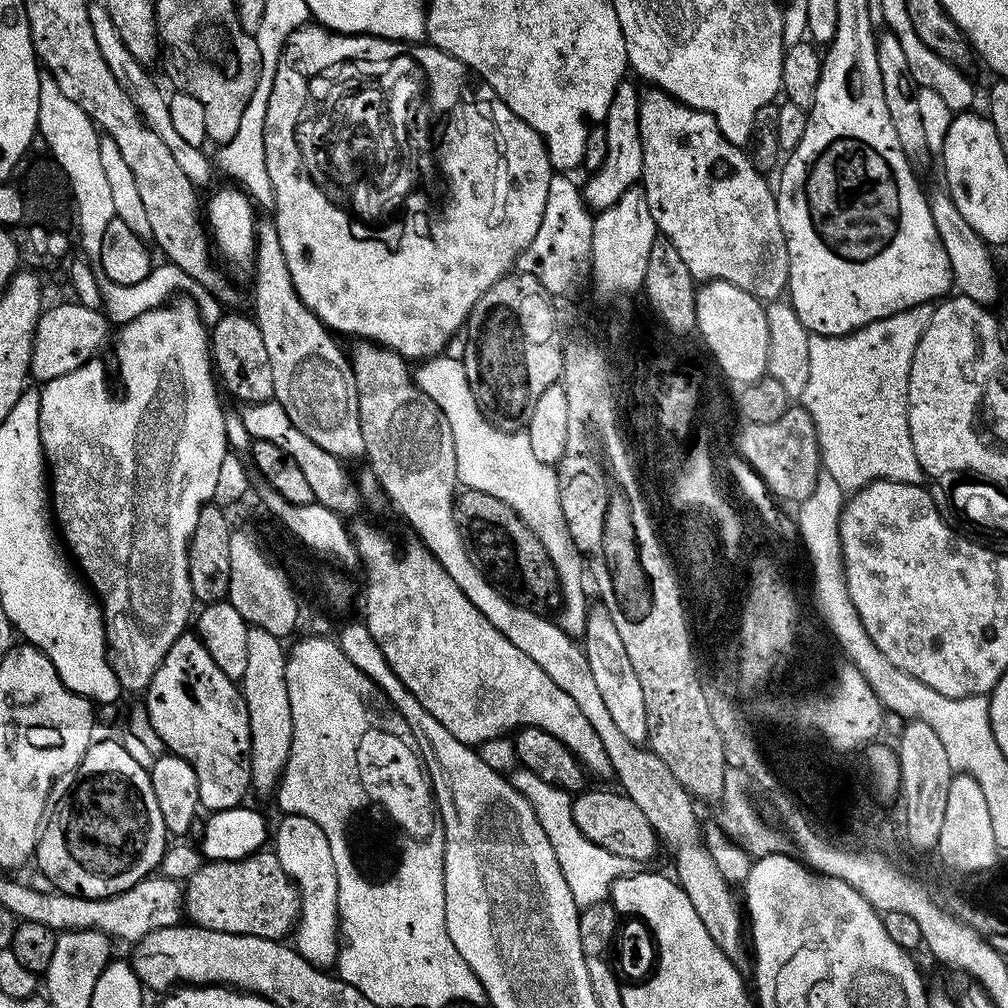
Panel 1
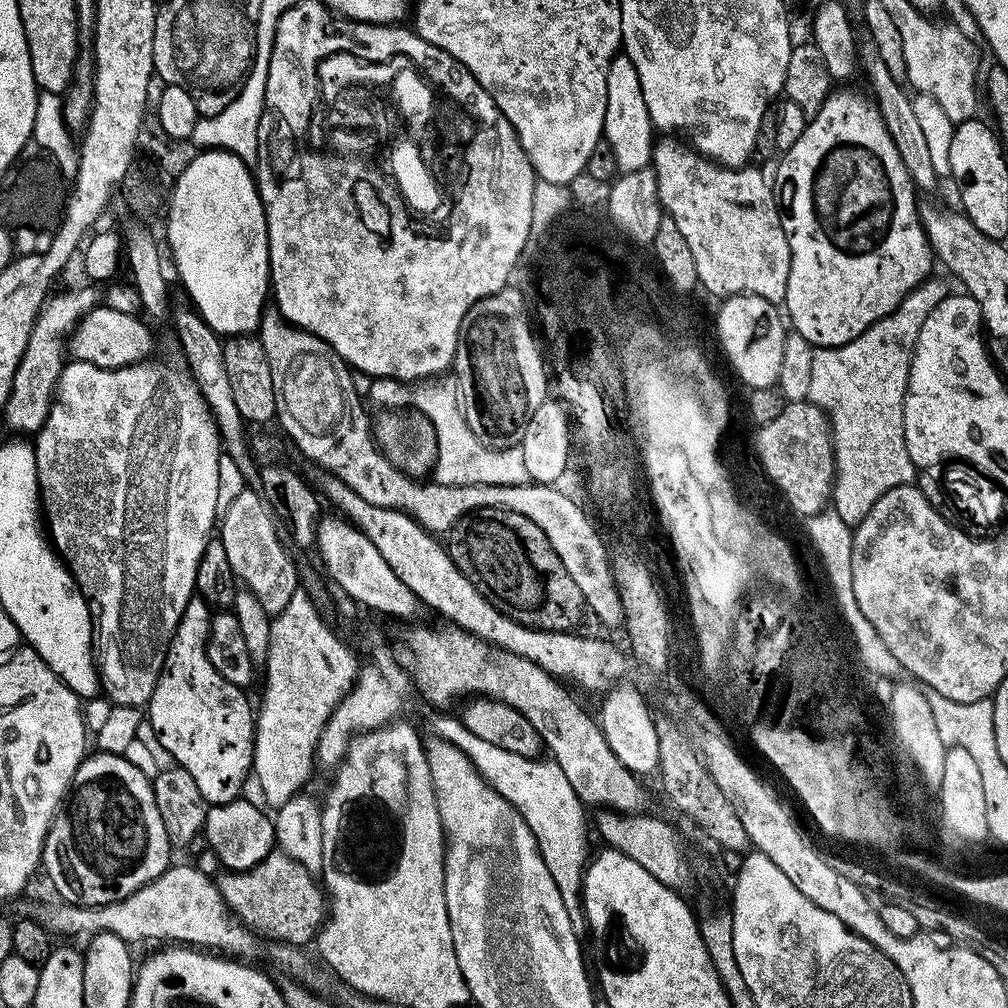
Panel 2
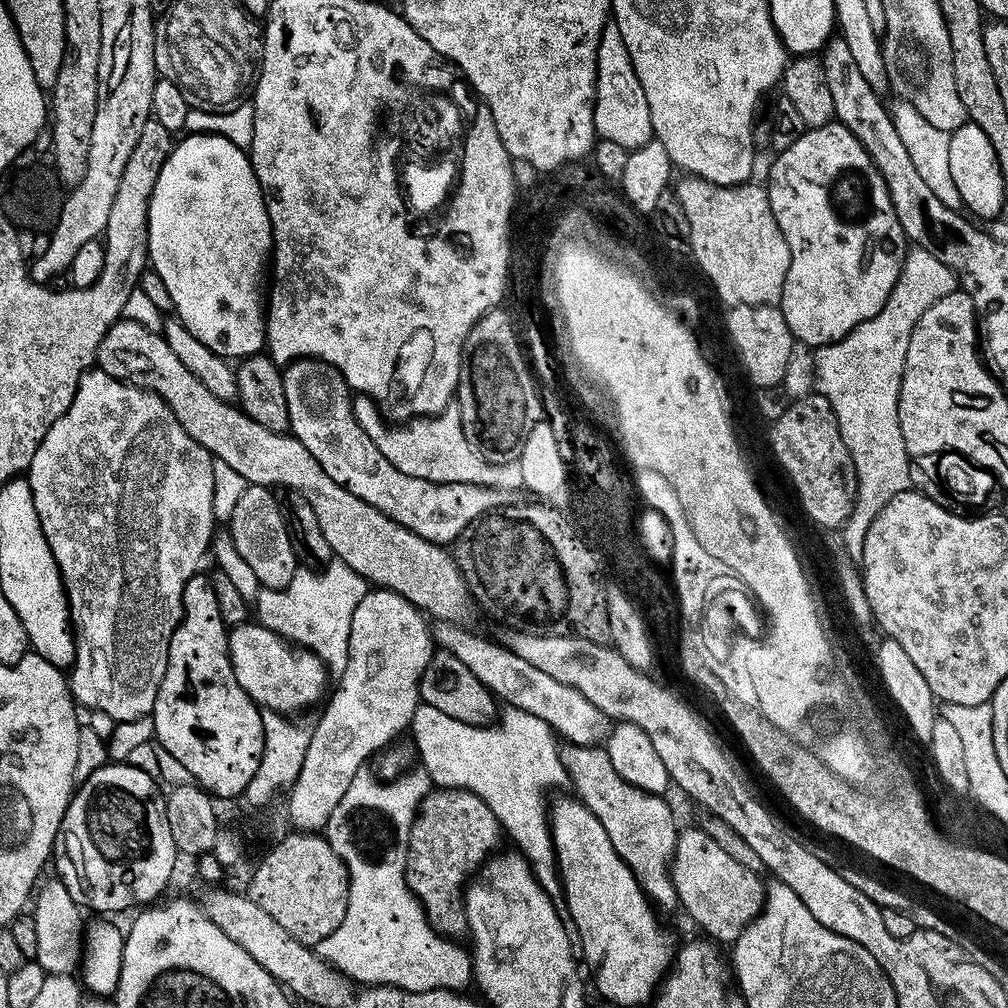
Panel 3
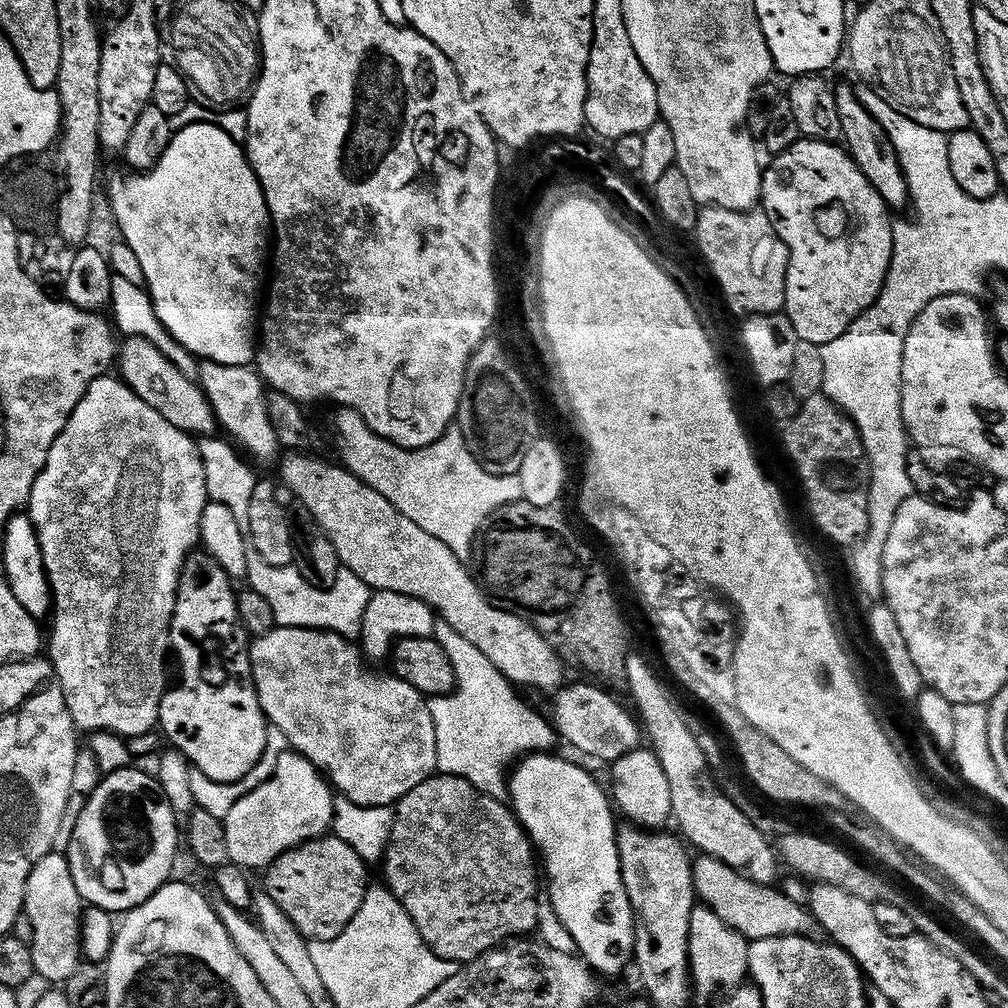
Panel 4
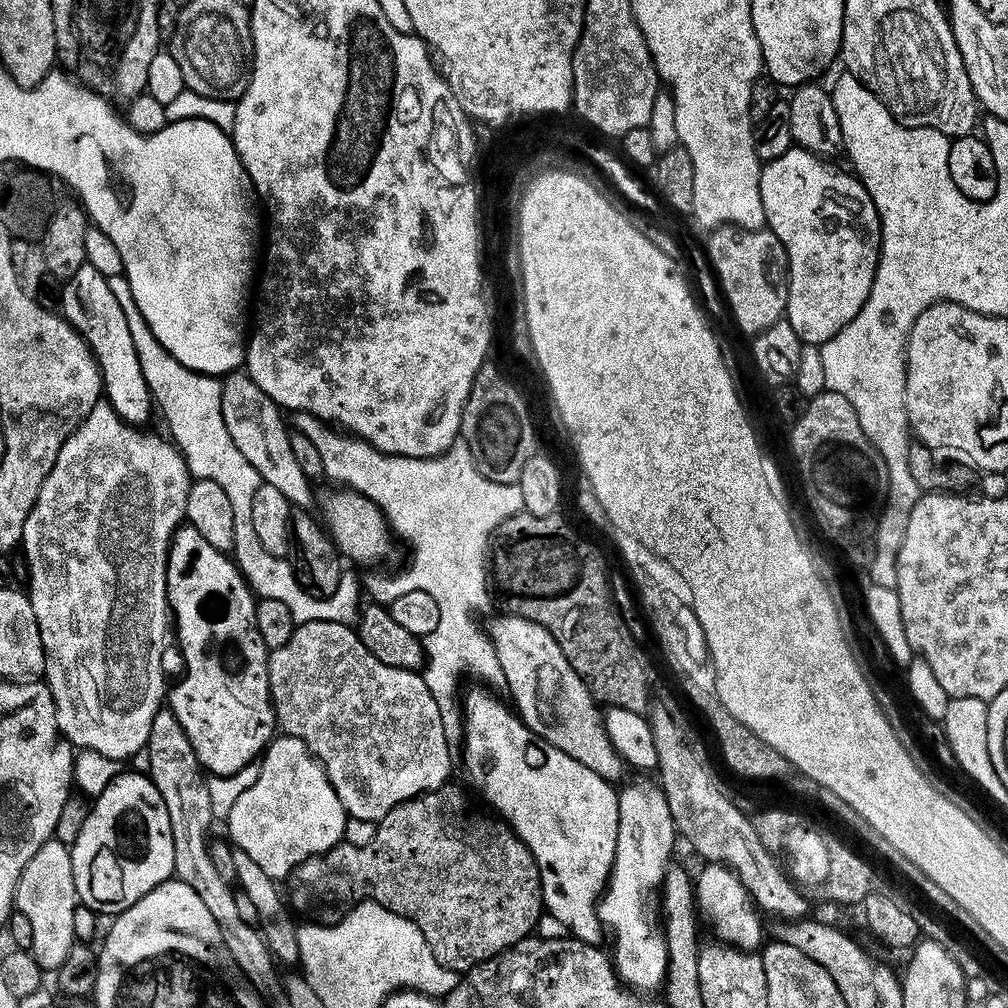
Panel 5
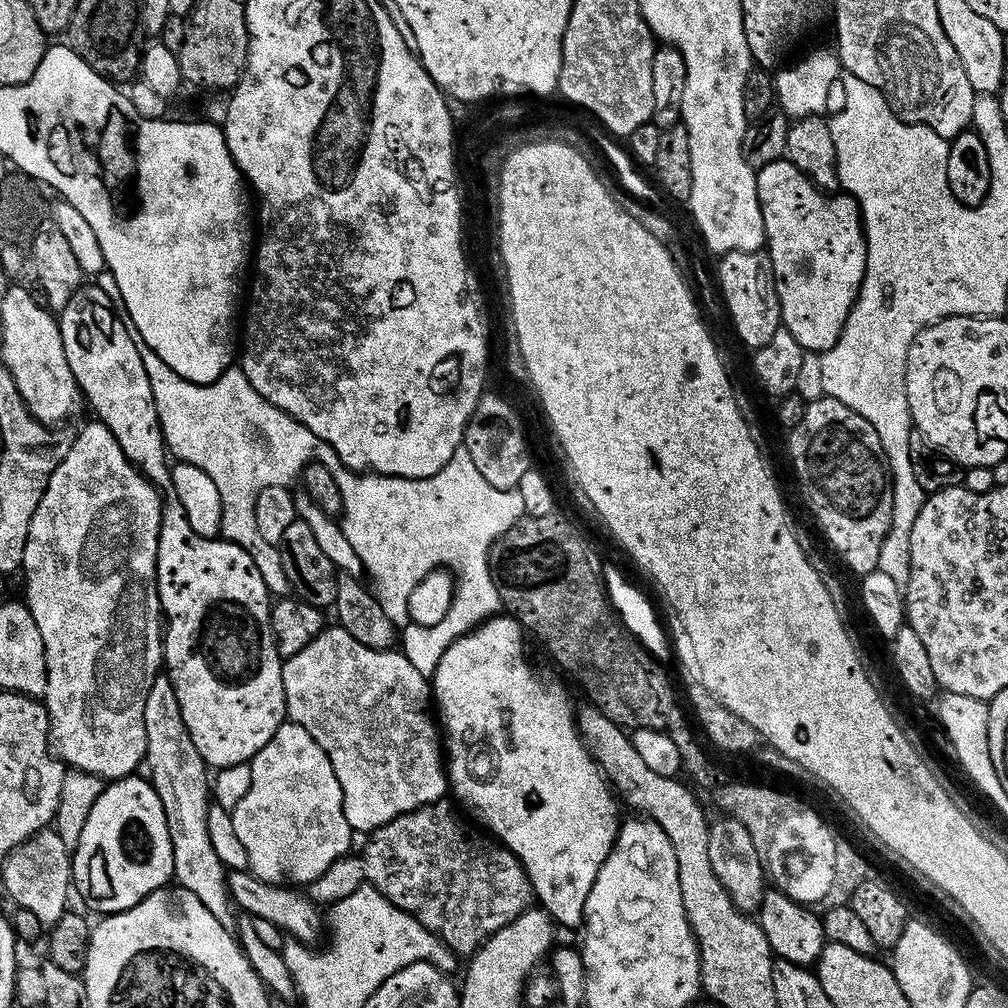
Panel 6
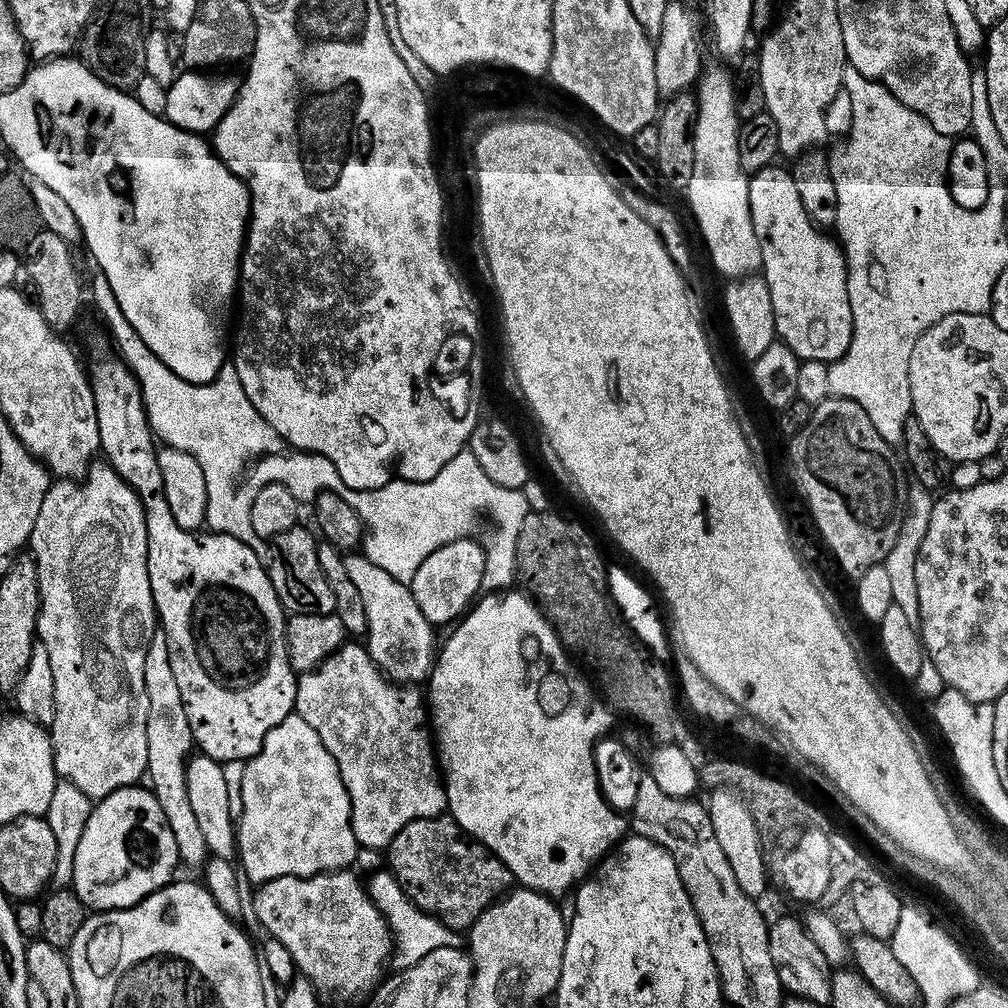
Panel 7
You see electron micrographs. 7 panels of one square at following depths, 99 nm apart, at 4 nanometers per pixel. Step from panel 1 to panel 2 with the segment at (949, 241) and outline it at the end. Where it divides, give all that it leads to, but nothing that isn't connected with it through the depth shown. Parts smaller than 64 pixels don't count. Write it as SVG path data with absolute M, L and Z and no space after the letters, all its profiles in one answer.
M864 42L858 48L858 60L862 65L862 72L868 75L870 95L876 101L878 110L882 114L882 122L886 122L886 130L890 138L894 138L894 146L898 146L898 154L910 174L912 183L921 193L932 192L938 183L938 177L934 170L934 162L930 159L930 146L926 143L926 134L922 134L922 125L914 114L912 96L904 93L904 87L886 70L886 62L878 55L878 50L870 42Z

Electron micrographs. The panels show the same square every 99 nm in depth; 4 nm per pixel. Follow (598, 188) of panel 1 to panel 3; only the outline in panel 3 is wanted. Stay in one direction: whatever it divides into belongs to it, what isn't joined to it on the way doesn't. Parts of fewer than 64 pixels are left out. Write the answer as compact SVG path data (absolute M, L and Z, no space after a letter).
M614 22L604 25L602 38L598 42L594 126L599 139L619 142L630 150L654 139L650 106L646 106L646 94L642 94L642 82L638 82L638 74L634 74L634 62L630 62L630 50L626 50L626 42L622 42L622 30L618 30Z

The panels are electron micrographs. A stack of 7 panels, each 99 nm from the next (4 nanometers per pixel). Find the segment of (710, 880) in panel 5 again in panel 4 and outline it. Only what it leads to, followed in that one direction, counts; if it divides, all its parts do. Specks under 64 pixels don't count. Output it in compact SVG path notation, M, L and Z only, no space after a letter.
M703 906L693 908L688 935L688 970L695 995L715 997L719 988L731 990L745 983L748 976L748 945L749 941L738 934L738 930L726 926L714 910Z

